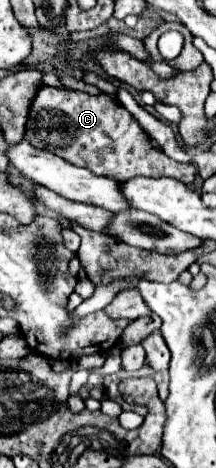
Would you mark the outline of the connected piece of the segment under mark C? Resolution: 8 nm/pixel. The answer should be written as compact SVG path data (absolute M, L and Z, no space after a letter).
M42 85L30 105L24 139L38 149L46 149L66 159L72 165L86 167L96 175L112 177L116 181L126 181L136 175L142 175L174 177L188 185L196 177L196 167L192 163L172 161L160 149L152 147L148 135L142 131L138 121L116 99L106 93L88 95L84 91Z

